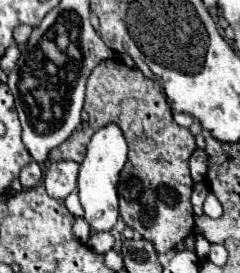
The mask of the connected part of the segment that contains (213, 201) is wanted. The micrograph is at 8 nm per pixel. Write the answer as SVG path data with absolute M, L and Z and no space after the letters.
M209 192L209 196L205 198L203 202L203 212L209 216L209 218L221 218L223 216L223 208L219 206L219 200Z

